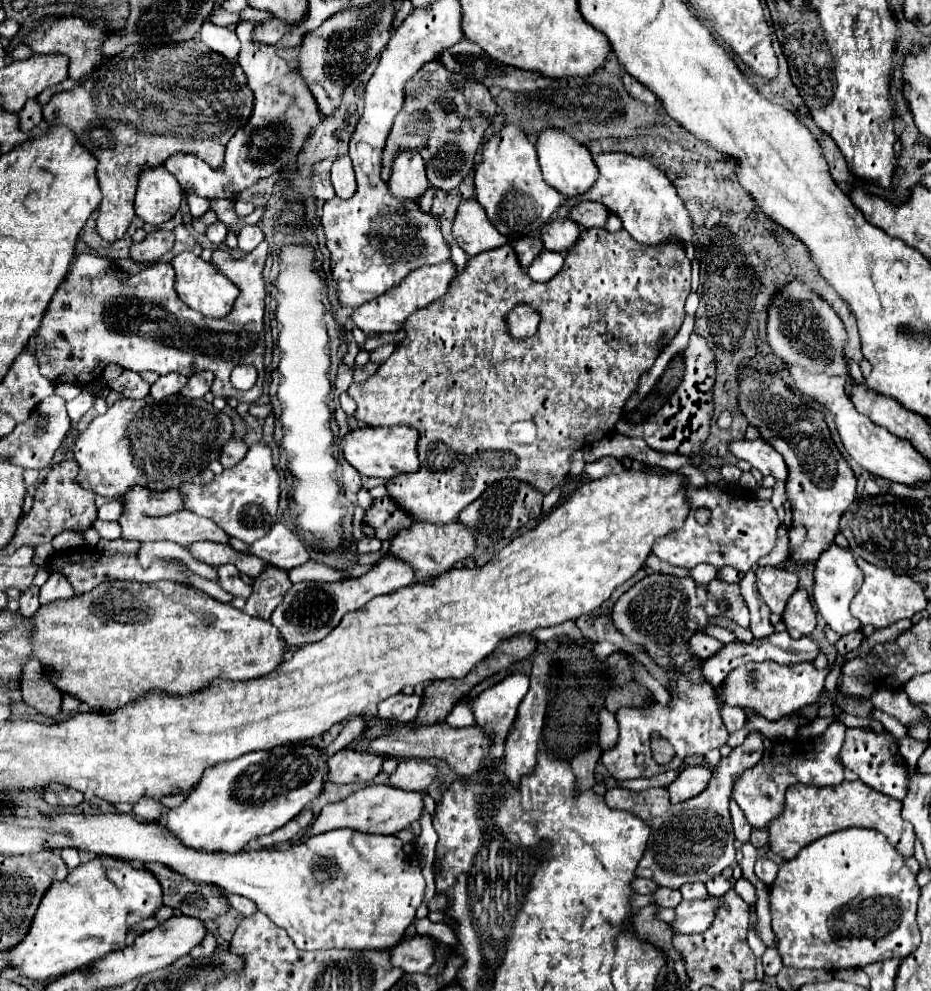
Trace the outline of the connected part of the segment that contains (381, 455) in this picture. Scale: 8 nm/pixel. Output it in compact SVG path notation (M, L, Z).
M366 426L350 430L340 442L344 458L362 474L390 480L402 472L418 470L418 454L416 454L418 430L410 426Z

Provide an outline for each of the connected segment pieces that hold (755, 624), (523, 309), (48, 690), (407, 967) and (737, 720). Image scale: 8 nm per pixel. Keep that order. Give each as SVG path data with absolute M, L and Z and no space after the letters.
M750 570L740 582L742 596L750 608L750 630L754 638L766 638L774 632L774 626L770 624L770 608L762 600L758 588L756 588L756 574Z
M516 306L508 313L506 322L508 330L514 338L528 338L528 336L536 334L540 316L534 310L530 310L528 306Z
M32 658L26 664L24 680L22 680L24 702L48 718L58 718L62 714L62 710L60 710L62 696L52 686L52 682L42 674L42 670L38 666L40 666L40 662L36 662L36 658Z
M416 936L412 940L400 942L390 950L390 962L404 972L426 972L434 962L434 944L428 936Z
M724 706L722 710L722 720L724 720L724 726L728 732L736 732L744 726L746 722L746 712L744 708L732 708L732 706Z

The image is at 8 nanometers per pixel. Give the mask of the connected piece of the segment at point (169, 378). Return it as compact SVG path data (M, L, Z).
M164 374L160 376L154 384L152 384L152 390L150 390L150 396L154 400L164 400L168 398L170 394L178 394L180 388L186 384L186 376L182 374Z

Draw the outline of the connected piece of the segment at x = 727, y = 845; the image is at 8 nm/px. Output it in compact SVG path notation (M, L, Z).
M762 732L748 734L746 740L736 746L726 758L722 758L718 770L714 772L710 786L696 798L690 798L680 804L670 804L666 788L650 788L642 792L632 792L626 788L610 788L606 792L606 804L618 810L630 810L642 818L650 828L652 836L648 848L638 864L638 876L650 878L658 886L680 888L686 882L706 882L708 878L720 874L724 868L734 864L734 830L730 820L730 796L734 778L746 768L758 764L764 756L764 736Z

